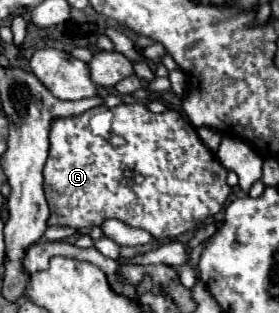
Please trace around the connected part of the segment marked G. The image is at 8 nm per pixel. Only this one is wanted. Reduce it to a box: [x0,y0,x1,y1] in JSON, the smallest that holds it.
[43,103,231,241]

